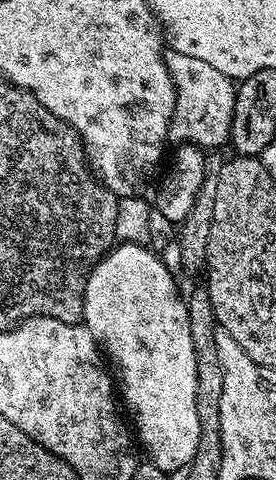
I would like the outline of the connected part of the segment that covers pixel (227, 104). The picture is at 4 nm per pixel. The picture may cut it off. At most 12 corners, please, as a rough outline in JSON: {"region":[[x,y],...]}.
{"region":[[169,49],[177,91],[168,142],[230,142],[237,87],[219,69]]}

